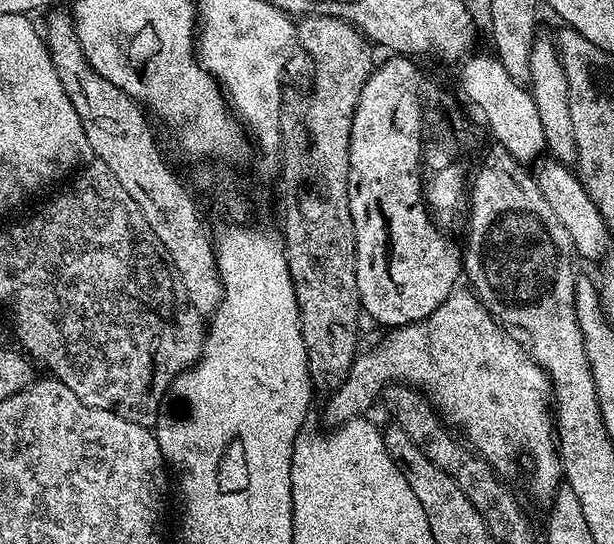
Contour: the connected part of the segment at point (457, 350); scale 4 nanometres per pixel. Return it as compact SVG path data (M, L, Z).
M455 289L426 319L403 327L391 327L371 351L363 350L355 358L345 381L327 398L330 400L326 403L324 419L328 426L335 427L349 419L365 416L383 388L401 381L425 392L443 420L487 459L491 467L502 469L518 454L527 455L530 458L530 491L536 498L549 501L564 483L554 430L550 379L529 350L478 302L473 290L465 290Z

